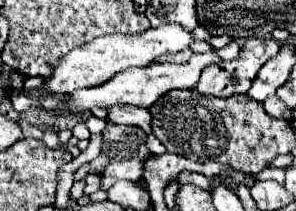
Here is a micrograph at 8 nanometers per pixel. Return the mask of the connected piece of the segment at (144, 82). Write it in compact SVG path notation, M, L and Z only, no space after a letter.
M205 52L205 54L193 54L189 58L189 62L185 64L157 64L151 62L143 68L127 68L125 72L119 72L115 78L107 80L105 84L97 86L97 88L85 88L85 90L77 90L67 94L69 104L63 106L69 112L81 112L81 110L91 110L95 106L99 108L109 108L113 104L133 104L133 106L141 106L141 108L149 108L157 98L161 98L165 92L175 90L175 88L193 88L193 84L197 84L201 72L205 70L205 66L209 64L219 64L221 56L217 56L215 52Z

